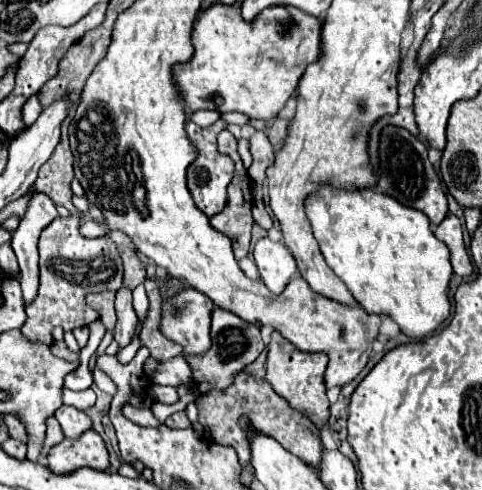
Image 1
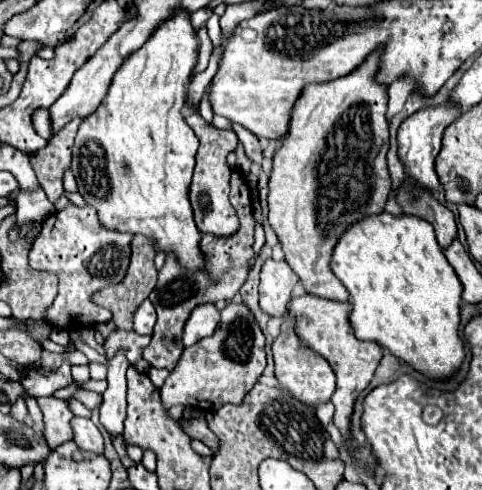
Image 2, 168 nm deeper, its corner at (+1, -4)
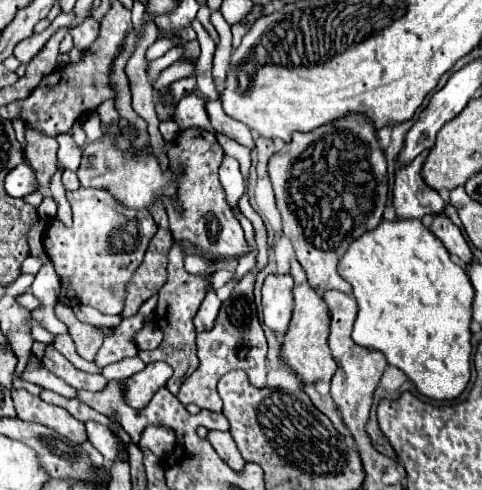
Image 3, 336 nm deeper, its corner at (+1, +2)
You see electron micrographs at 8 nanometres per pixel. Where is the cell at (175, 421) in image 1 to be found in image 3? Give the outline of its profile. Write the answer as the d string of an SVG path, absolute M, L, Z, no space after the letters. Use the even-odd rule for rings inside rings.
M211 429L207 433L207 439L215 447L215 451L219 453L219 457L231 469L235 469L235 471L243 469L245 461L243 461L243 457L241 457L241 453L239 453L239 449L237 449L237 445L235 445L235 441L233 441L233 437L231 437L229 431L215 431L215 429Z

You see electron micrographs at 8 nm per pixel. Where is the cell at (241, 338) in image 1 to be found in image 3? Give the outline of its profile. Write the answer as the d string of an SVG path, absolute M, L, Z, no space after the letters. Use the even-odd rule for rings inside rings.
M247 192L239 200L239 208L242 214L252 223L255 231L255 242L258 249L257 267L251 273L247 273L241 281L237 281L237 285L231 291L231 297L227 301L223 301L223 305L221 305L215 327L211 331L197 333L199 367L195 369L195 373L191 377L187 377L183 381L183 387L179 387L179 393L177 393L177 399L183 405L195 403L197 407L211 409L215 413L221 413L221 409L223 409L223 401L217 393L217 381L225 373L229 373L233 369L241 369L241 371L247 373L253 387L265 387L265 375L267 375L267 369L265 369L267 341L265 341L265 333L263 333L263 327L259 323L257 307L255 307L255 301L253 301L255 273L267 263L267 232L261 217L251 206Z

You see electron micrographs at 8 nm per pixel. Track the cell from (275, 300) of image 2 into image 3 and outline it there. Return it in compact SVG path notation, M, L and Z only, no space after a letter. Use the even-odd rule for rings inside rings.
M289 273L285 275L267 275L263 283L263 317L265 323L275 331L275 333L285 333L287 325L291 321L291 311L293 311L293 277Z

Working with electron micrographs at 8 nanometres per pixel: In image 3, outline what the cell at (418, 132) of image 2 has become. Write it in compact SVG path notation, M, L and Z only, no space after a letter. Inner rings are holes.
M423 151L415 161L409 161L407 165L397 165L395 171L395 187L393 187L393 205L397 209L399 219L411 219L411 217L425 217L425 215L437 215L443 213L445 201L441 195L425 185L421 177L421 169L425 163L429 151Z

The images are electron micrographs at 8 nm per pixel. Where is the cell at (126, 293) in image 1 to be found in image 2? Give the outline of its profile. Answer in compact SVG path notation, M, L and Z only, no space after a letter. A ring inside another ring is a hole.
M115 355L115 359L109 361L109 373L107 373L107 391L103 393L103 403L99 407L99 421L107 429L111 437L123 435L123 421L125 421L125 371L129 363L123 359L123 355Z

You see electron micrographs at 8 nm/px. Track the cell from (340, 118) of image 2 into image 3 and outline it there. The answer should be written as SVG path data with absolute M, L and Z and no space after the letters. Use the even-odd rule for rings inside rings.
M351 113L329 121L319 129L293 133L291 143L269 159L269 177L273 183L277 209L283 219L283 235L291 241L297 261L307 273L309 285L317 293L327 289L351 293L351 285L337 273L337 261L343 257L353 239L379 225L389 191L385 153L379 145L373 121L365 113Z

